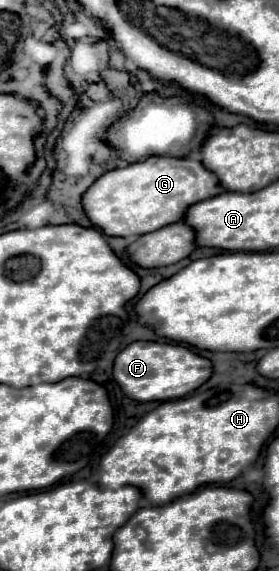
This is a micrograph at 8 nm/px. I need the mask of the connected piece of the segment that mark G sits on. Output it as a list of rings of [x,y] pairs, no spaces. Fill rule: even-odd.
[[[148,157],[102,173],[82,195],[86,217],[112,237],[138,237],[164,223],[176,223],[192,203],[222,193],[218,179],[200,163],[176,157]]]

